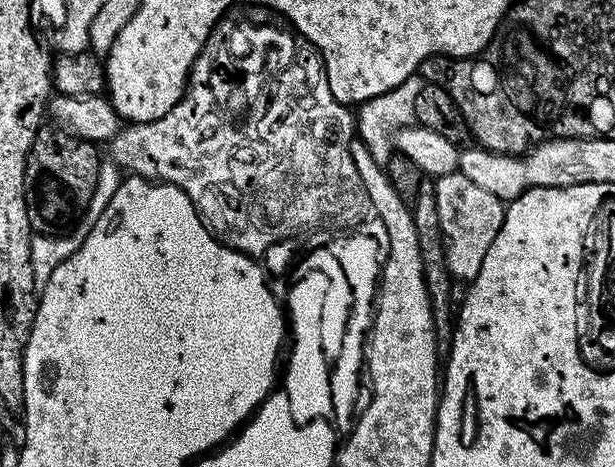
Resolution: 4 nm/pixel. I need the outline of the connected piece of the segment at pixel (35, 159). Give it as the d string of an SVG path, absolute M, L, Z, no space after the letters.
M40 128L35 137L27 157L23 186L32 230L58 235L76 228L87 216L87 208L101 176L100 146L78 137L70 129L47 128Z

